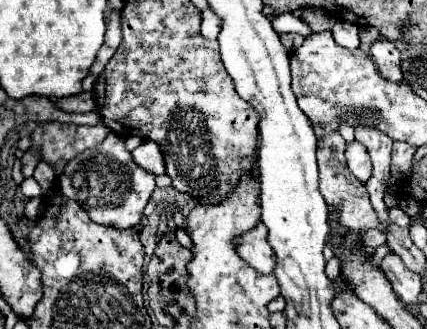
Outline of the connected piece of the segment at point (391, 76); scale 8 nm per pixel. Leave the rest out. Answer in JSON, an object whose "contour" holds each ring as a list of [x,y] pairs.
{"contour":[[[378,39],[370,47],[370,55],[372,55],[374,63],[378,65],[380,75],[384,75],[384,79],[388,79],[392,83],[400,83],[402,81],[400,51],[398,51],[396,43],[386,41],[386,39]]]}

